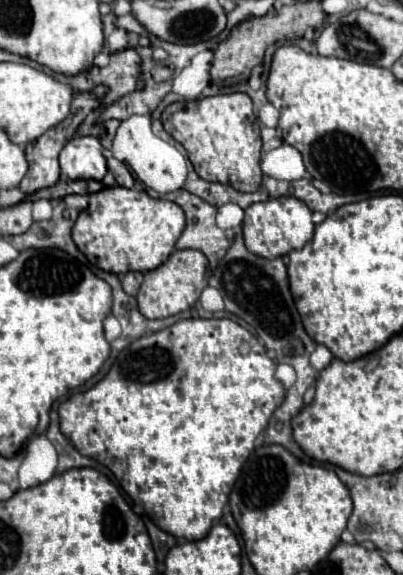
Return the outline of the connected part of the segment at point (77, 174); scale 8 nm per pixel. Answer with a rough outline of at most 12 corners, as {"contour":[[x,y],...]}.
{"contour":[[76,136],[60,152],[70,180],[102,180],[102,144]]}

